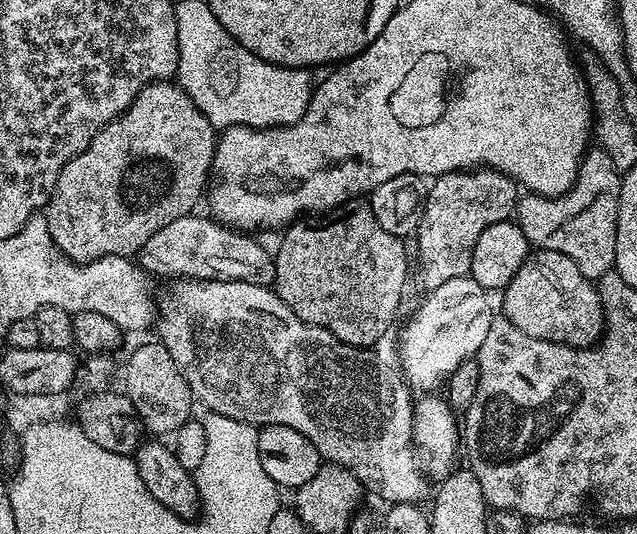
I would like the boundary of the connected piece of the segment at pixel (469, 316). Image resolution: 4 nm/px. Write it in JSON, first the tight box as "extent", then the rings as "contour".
{"extent":[399,275,495,393],"contour":[[[470,275],[449,279],[441,283],[440,287],[432,289],[426,294],[426,299],[408,321],[401,341],[401,363],[399,362],[404,380],[414,389],[423,393],[434,392],[439,385],[444,384],[451,374],[458,369],[460,364],[470,360],[478,354],[481,343],[485,341],[486,332],[489,331],[489,323],[495,318],[491,311],[488,290],[481,287]]]}

